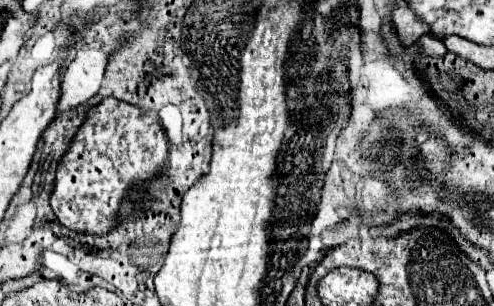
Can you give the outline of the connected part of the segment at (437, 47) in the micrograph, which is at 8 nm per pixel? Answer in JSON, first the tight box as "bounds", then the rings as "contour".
{"bounds":[417,35,447,57],"contour":[[[423,35],[419,39],[419,43],[417,43],[417,51],[423,57],[443,57],[447,53],[447,47],[439,39],[433,39],[433,37]]]}

